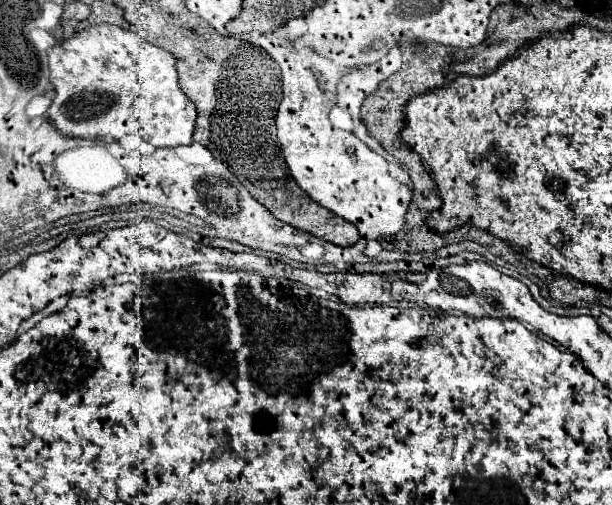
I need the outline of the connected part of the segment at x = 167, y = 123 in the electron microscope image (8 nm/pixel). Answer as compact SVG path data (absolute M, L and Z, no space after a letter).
M94 25L78 31L74 37L48 49L50 59L50 83L54 85L54 101L50 105L48 117L56 129L70 137L98 139L112 135L122 139L124 135L136 135L154 147L178 147L192 143L192 131L196 121L194 103L182 93L178 85L176 57L144 41L132 29L122 29L118 25Z

